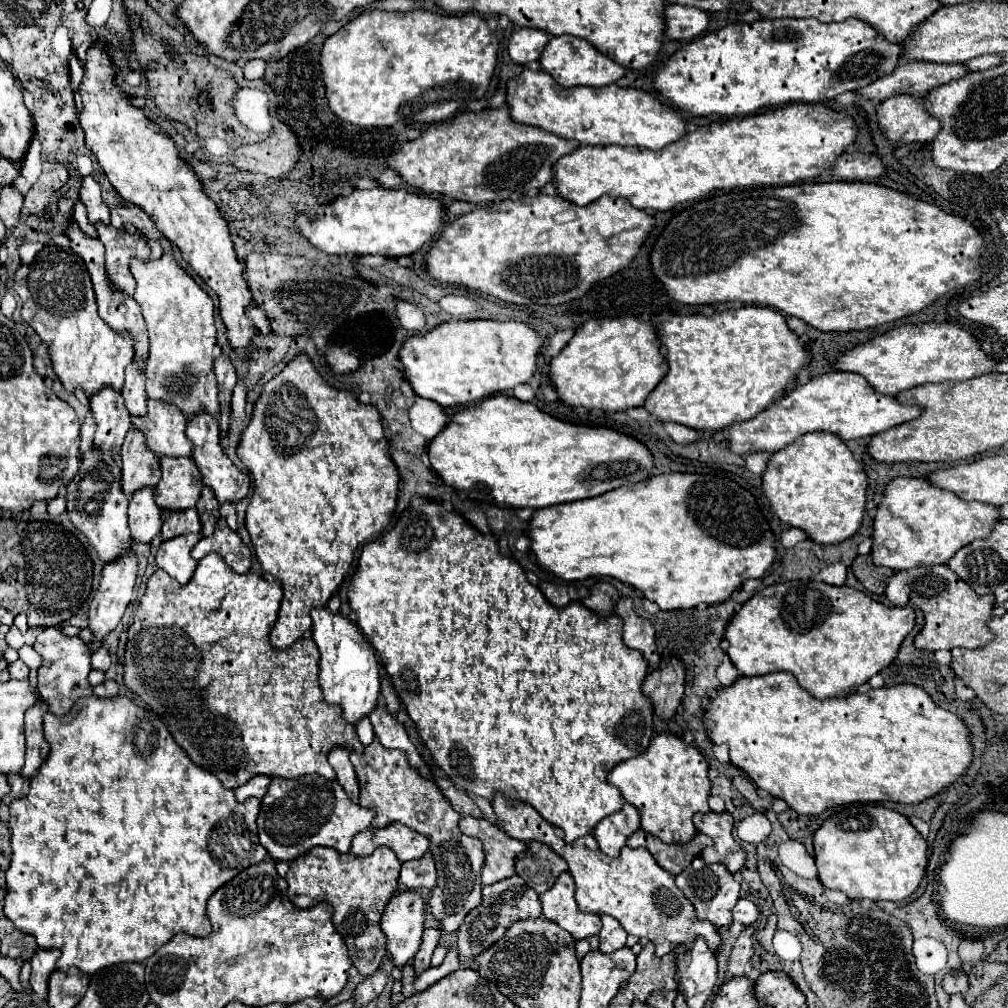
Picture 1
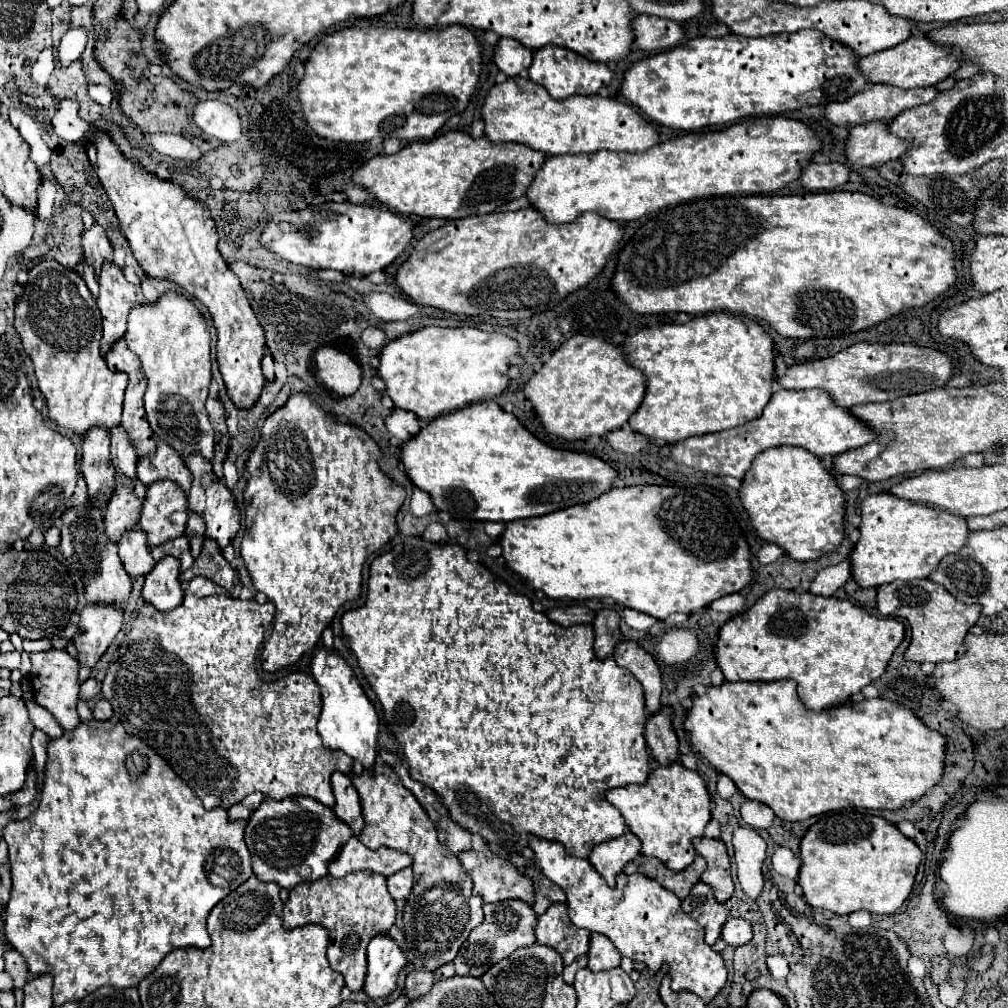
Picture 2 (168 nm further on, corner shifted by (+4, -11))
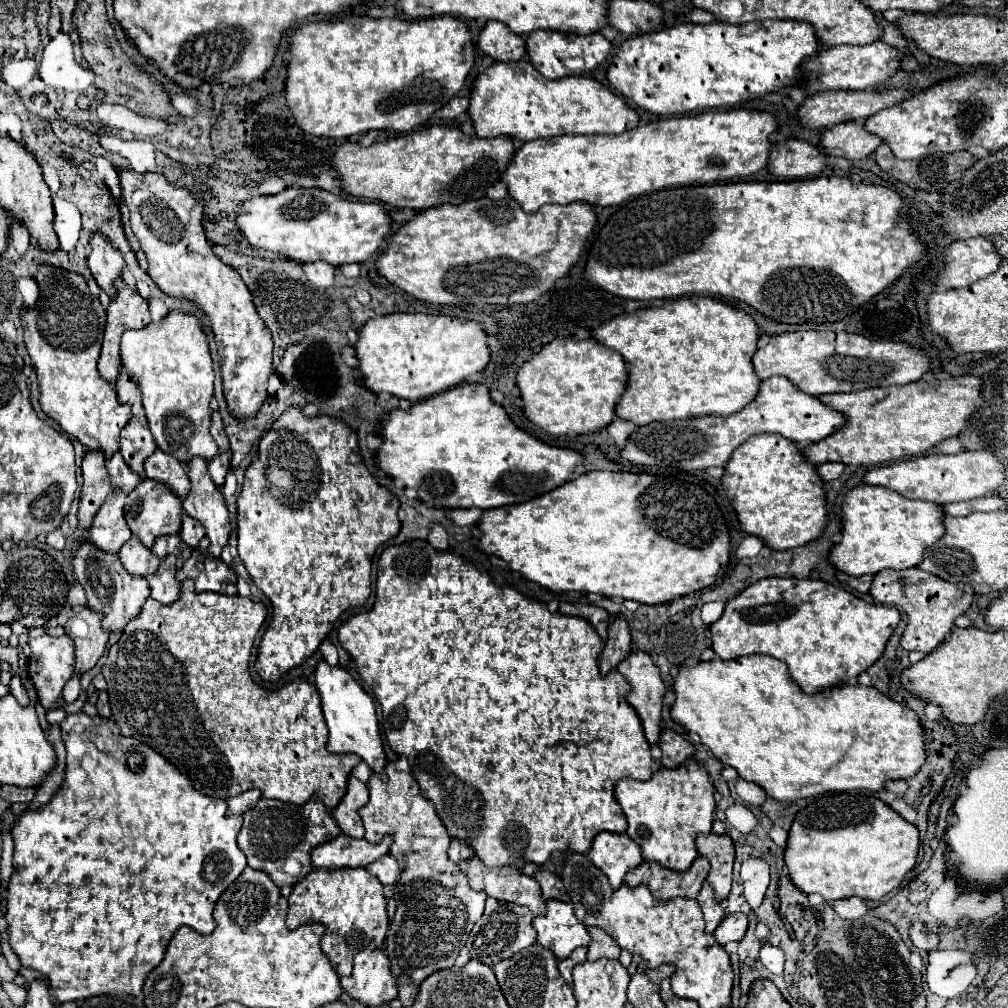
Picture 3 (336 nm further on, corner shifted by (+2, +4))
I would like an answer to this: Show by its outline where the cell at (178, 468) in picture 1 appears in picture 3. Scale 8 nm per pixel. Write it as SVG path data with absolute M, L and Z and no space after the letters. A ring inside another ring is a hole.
M147 478L133 492L127 494L125 520L127 520L133 536L137 536L141 540L141 544L151 548L157 536L179 532L179 528L181 528L181 500L177 500L177 496L173 496L173 492L169 492L169 488L165 488L165 484L159 484L159 482L153 482Z

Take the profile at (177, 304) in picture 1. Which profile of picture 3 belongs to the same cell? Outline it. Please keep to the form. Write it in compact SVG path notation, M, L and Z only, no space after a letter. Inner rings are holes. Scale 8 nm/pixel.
M173 312L147 328L127 330L121 338L121 364L139 384L145 416L157 448L175 456L181 464L187 464L195 456L211 462L217 456L217 444L209 434L213 360L201 322L195 316Z

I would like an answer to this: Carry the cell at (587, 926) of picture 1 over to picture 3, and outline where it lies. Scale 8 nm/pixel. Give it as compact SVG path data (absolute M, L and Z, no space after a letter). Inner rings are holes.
M549 900L545 916L533 920L537 942L549 948L557 960L565 960L577 946L589 946L591 938L585 926L575 918L573 904Z

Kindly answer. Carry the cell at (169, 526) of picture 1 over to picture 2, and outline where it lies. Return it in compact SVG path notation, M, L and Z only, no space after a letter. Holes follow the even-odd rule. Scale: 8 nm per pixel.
M181 535L179 539L171 539L167 543L161 543L159 547L151 547L151 555L157 561L163 559L165 555L173 555L181 561L183 569L191 567L191 563L193 563L193 557L191 557L191 551L189 551L189 539L185 535Z

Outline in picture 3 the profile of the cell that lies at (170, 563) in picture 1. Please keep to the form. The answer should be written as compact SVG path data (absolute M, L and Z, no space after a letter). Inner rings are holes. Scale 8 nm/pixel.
M167 556L157 572L147 578L151 586L151 598L159 604L173 604L179 600L179 588L181 584L175 578L175 556Z

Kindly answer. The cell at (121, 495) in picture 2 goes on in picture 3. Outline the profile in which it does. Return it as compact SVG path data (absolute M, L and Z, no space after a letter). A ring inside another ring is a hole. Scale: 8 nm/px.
M113 490L105 498L89 530L89 542L95 548L101 548L103 552L119 552L121 546L131 538L131 532L123 518L123 502L125 494L119 490Z

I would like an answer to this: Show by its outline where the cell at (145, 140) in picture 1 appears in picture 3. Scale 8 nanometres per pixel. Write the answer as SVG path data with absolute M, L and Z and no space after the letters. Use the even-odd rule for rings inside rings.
M119 172L121 200L129 206L131 228L149 258L151 280L173 298L187 298L209 318L215 344L219 348L223 394L229 412L239 418L253 418L269 398L267 380L273 374L273 338L259 318L251 292L241 276L227 268L211 250L201 216L203 204L197 194L171 186L163 174Z

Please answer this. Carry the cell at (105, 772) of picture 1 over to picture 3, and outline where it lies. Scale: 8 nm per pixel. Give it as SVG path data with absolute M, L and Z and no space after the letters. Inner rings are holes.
M83 712L69 714L61 724L61 734L67 748L67 772L65 772L65 782L61 790L43 808L35 812L23 812L13 826L15 872L11 874L11 880L7 886L9 896L7 896L7 914L5 914L9 924L7 926L9 944L23 968L37 970L49 978L51 988L59 1002L77 1002L77 1000L85 1000L93 996L109 996L109 994L139 996L147 974L153 968L157 968L157 964L163 960L165 948L179 926L189 926L199 934L213 932L215 928L213 908L217 898L247 866L245 856L237 846L237 832L241 830L243 818L237 818L237 816L227 818L225 800L215 802L209 796L197 792L191 786L191 782L177 768L173 768L173 764L169 764L165 758L153 752L147 744L141 744L139 740L133 740L133 738L123 738L113 720L105 720L101 716L87 716Z

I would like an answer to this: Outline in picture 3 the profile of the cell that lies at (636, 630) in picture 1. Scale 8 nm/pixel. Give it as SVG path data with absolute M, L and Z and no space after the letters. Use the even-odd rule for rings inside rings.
M635 650L619 664L617 672L621 672L631 686L627 702L641 718L647 742L657 746L661 734L661 702L665 696L665 686L657 666L651 662L649 654Z

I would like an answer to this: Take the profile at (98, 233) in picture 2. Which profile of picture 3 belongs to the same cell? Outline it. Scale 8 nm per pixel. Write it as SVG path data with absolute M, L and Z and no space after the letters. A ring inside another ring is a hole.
M95 234L91 238L91 252L89 252L89 268L93 272L93 278L97 280L99 288L113 300L117 296L115 280L123 274L123 256L119 250L115 250L105 236Z

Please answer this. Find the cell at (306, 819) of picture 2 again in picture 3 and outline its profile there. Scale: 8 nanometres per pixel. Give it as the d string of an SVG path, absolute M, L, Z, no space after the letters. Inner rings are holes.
M247 790L239 796L233 796L227 800L227 814L243 814L243 828L239 832L237 844L243 850L245 858L247 858L247 866L251 866L253 870L261 870L267 872L269 878L273 878L273 882L281 888L285 884L293 886L297 880L301 880L303 876L307 876L313 868L311 868L311 850L315 846L319 846L321 842L333 840L335 836L341 834L339 826L333 822L333 818L327 818L327 822L323 826L313 826L309 824L309 812L311 808L319 804L317 798L309 800L303 806L293 806L281 800L269 800L269 798L261 798L261 792L257 790ZM259 800L259 802L257 802ZM253 804L257 804L253 808ZM253 808L253 810L249 810ZM249 810L249 812L247 812ZM287 860L297 860L301 864L301 876L293 878L289 874L285 874L283 866Z

